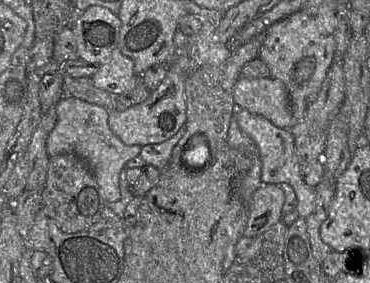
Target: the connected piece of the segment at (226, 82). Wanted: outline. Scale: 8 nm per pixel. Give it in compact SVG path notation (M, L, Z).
M264 34L254 36L245 44L235 46L230 56L221 65L197 65L185 80L186 131L178 144L174 147L170 161L181 163L181 149L185 149L190 139L195 135L202 135L207 140L211 158L214 160L217 151L227 143L230 121L233 117L235 105L233 90L237 79L241 76L241 68L250 60L258 58L260 47L264 42Z

